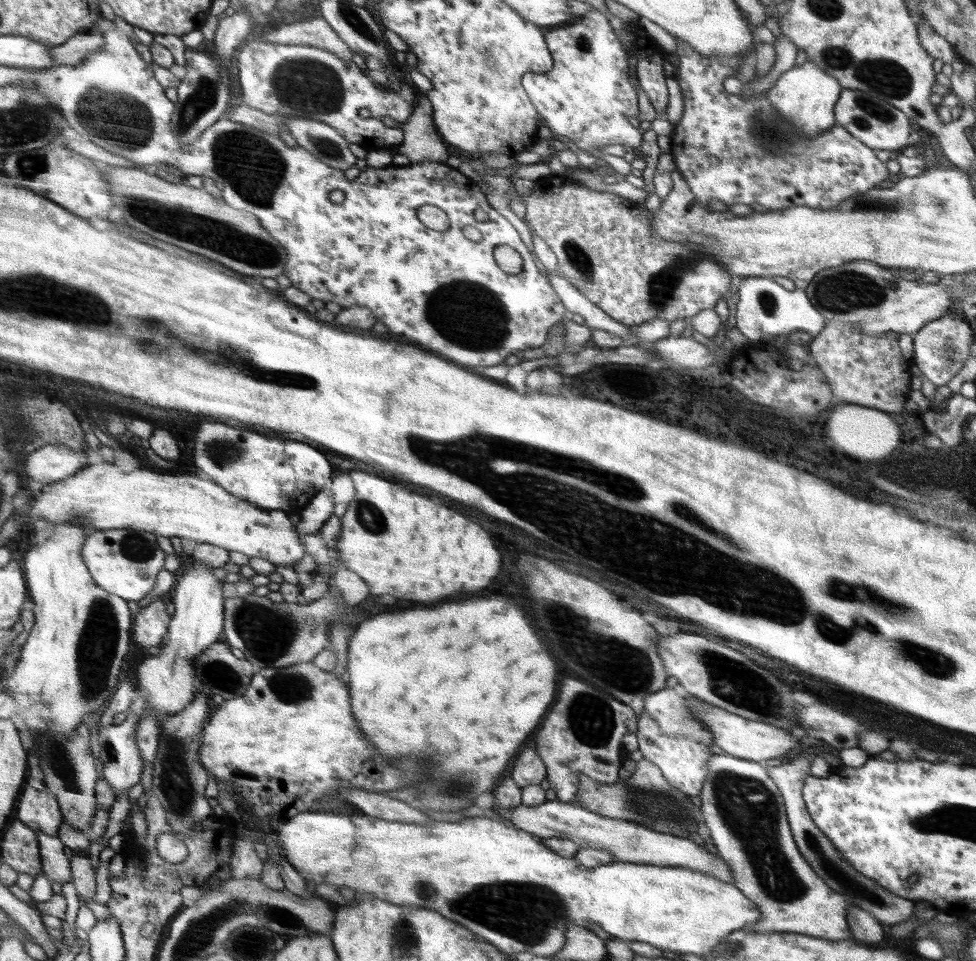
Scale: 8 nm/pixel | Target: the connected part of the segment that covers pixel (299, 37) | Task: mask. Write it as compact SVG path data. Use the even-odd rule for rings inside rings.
M322 16L300 21L292 19L289 24L285 23L276 30L268 32L260 38L273 44L292 44L300 46L315 46L328 50L342 59L352 59L355 55L342 41L338 33L328 24Z

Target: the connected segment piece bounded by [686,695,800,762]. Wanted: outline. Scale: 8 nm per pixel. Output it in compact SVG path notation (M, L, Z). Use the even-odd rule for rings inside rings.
M696 695L686 697L686 702L688 702L690 712L694 714L694 718L700 720L700 724L710 730L712 740L714 740L713 744L717 744L722 748L723 752L741 759L760 762L765 762L770 758L787 756L787 752L788 754L791 752L793 754L798 753L800 739L792 736L792 734L787 734L786 730L780 730L776 726L760 722L759 720L748 720L743 716L738 716L736 713L726 712L726 709L710 704L708 701L696 697Z

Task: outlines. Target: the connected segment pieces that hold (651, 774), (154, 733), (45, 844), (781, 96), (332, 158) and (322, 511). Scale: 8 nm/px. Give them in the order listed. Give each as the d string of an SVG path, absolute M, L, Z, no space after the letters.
M644 758L637 762L634 773L623 775L622 780L614 783L598 783L592 777L582 776L576 803L599 813L600 816L628 820L652 828L656 832L686 839L690 838L692 832L698 832L698 826L703 822L703 813L697 801L668 783L659 765Z
M194 560L192 567L184 573L182 580L176 585L173 602L176 613L172 620L170 642L158 655L146 659L136 674L140 688L147 690L150 698L150 711L142 715L138 730L138 745L142 749L144 762L152 770L156 770L156 757L160 755L160 715L174 715L186 709L188 703L196 696L197 660L206 649L218 643L224 632L226 622L226 590L224 580L214 574L213 566L204 561Z
M44 831L39 832L43 853L43 868L50 880L58 883L73 882L72 853L67 844L59 837Z
M807 60L800 67L787 70L778 78L776 84L765 93L768 101L776 107L776 111L794 125L794 131L816 140L824 128L834 126L834 104L843 92L839 80L820 69L814 61Z
M284 117L285 127L296 139L298 147L308 149L332 168L347 171L356 164L357 156L350 152L348 141L332 126L304 117Z
M324 487L311 503L300 512L302 525L296 526L297 533L302 540L310 534L316 534L321 530L326 520L334 515L334 501L332 501L332 491Z

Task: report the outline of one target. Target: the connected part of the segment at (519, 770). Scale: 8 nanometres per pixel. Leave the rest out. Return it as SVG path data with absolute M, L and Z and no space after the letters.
M534 742L524 748L520 753L514 768L512 768L512 779L518 787L526 787L532 784L540 784L546 778L547 768L542 757L536 753Z

